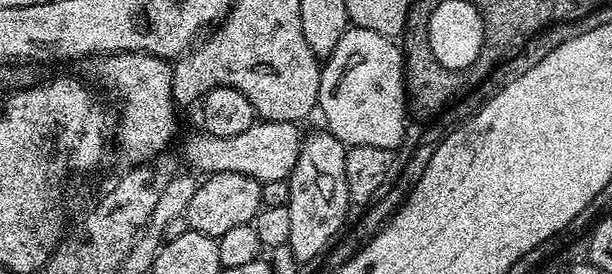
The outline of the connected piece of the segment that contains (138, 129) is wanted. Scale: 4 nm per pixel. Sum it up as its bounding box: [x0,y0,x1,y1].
[99,52,176,166]

